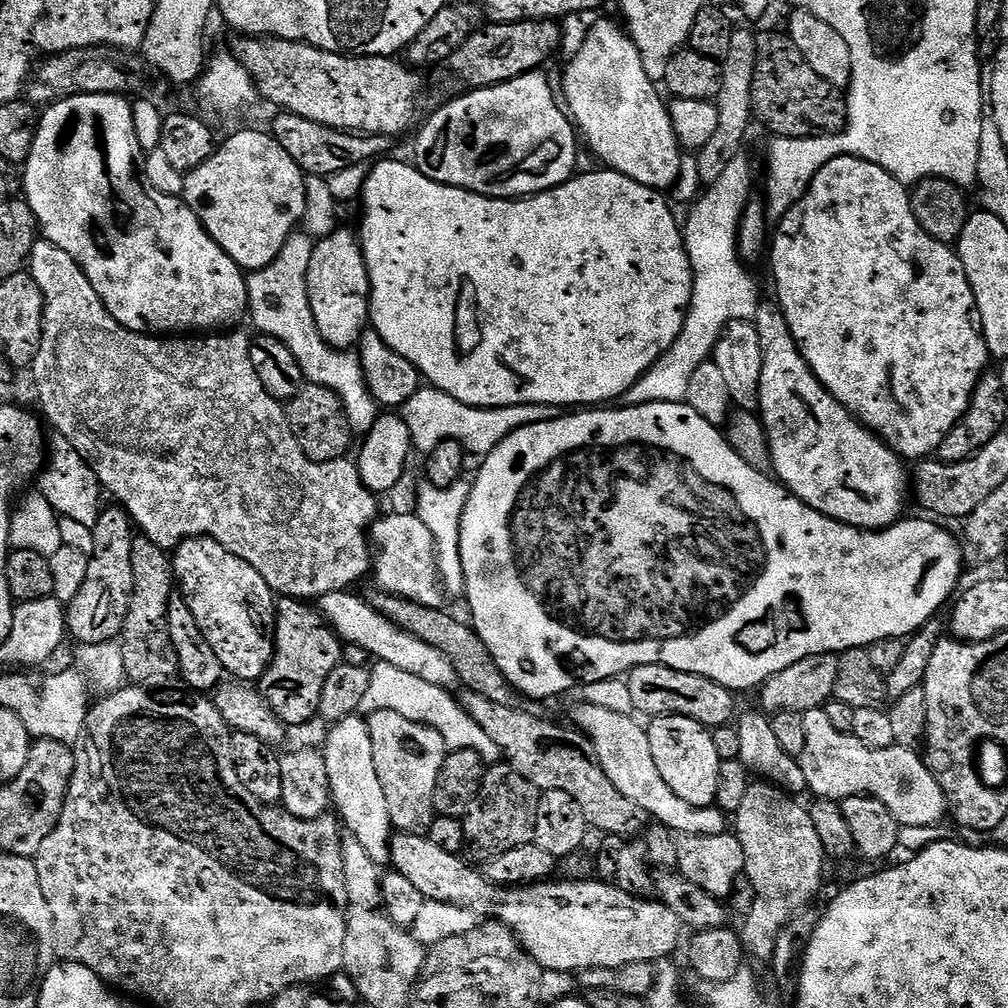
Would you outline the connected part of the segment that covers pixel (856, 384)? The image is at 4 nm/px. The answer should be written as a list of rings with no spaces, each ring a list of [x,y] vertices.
[[[839,156],[826,162],[826,166],[822,166],[822,170],[814,174],[804,197],[784,216],[779,217],[777,224],[780,225],[777,228],[775,225],[774,235],[770,240],[772,280],[776,283],[774,300],[780,313],[786,318],[786,326],[790,326],[790,334],[812,373],[847,412],[851,412],[860,423],[877,433],[888,447],[896,451],[897,456],[905,461],[919,462],[939,453],[946,434],[950,434],[950,430],[954,430],[957,422],[968,413],[974,390],[989,371],[990,363],[982,318],[974,302],[974,290],[970,290],[966,270],[962,270],[962,262],[956,255],[955,247],[930,238],[930,234],[926,234],[926,230],[918,226],[918,218],[914,218],[912,209],[912,197],[905,185],[898,183],[886,170],[882,170],[882,166],[866,162],[857,156]]]

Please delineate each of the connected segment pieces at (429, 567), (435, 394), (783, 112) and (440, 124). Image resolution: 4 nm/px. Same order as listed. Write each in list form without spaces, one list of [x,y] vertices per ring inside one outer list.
[[[392,512],[372,521],[370,544],[374,549],[375,587],[391,596],[401,596],[427,608],[444,608],[446,589],[436,571],[436,547],[434,534],[430,534],[426,522],[415,514]]]
[[[431,386],[421,387],[402,409],[404,425],[410,430],[412,447],[417,453],[426,454],[443,440],[457,440],[464,447],[465,453],[472,455],[473,452],[477,458],[487,456],[494,450],[494,446],[498,446],[498,442],[514,434],[514,430],[538,422],[556,420],[560,415],[561,409],[550,404],[519,404],[501,408],[466,406],[466,402],[458,402],[458,398]]]
[[[783,31],[760,32],[756,38],[756,66],[752,69],[752,114],[785,140],[805,140],[807,136],[826,136],[843,132],[848,122],[845,97],[818,78],[798,54],[798,46]]]
[[[540,70],[527,72],[525,76],[519,76],[501,84],[494,84],[491,88],[473,88],[444,102],[448,104],[442,105],[424,125],[422,125],[423,123],[419,125],[419,128],[421,128],[420,133],[416,136],[416,160],[414,159],[414,167],[422,174],[426,174],[426,178],[430,178],[434,182],[461,188],[467,192],[476,192],[480,196],[490,196],[493,200],[537,196],[539,192],[549,192],[551,188],[556,188],[559,184],[564,184],[567,180],[572,179],[577,171],[576,136],[578,140],[578,132],[567,111],[562,107],[557,93],[556,96],[552,93],[552,84],[543,76],[544,74]]]

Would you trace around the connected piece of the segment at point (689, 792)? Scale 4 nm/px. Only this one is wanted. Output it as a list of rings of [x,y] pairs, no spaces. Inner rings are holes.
[[[657,716],[647,725],[647,730],[654,762],[658,765],[666,786],[670,786],[670,790],[674,790],[678,798],[690,802],[690,806],[713,807],[718,794],[721,760],[715,750],[711,731],[704,725],[694,722],[694,718],[685,716]]]

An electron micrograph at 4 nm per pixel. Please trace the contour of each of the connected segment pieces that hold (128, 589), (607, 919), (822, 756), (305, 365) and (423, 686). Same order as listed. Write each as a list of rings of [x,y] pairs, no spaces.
[[[111,507],[101,511],[98,522],[92,528],[94,550],[88,557],[86,582],[82,582],[82,590],[78,590],[66,606],[66,632],[71,639],[72,636],[76,639],[77,645],[116,640],[130,606],[134,586],[134,570],[130,570],[134,525],[131,516],[122,507]]]
[[[400,832],[392,837],[391,867],[398,874],[402,874],[402,878],[408,879],[424,895],[425,900],[460,904],[480,914],[489,912],[493,921],[505,924],[516,935],[524,949],[539,962],[541,969],[576,974],[585,968],[617,968],[634,962],[652,964],[662,958],[671,957],[680,944],[682,925],[678,915],[659,899],[626,894],[626,890],[618,890],[599,878],[576,880],[573,884],[489,884],[483,871],[479,867],[471,868],[467,862],[469,863],[463,855],[442,850],[442,846],[434,846],[434,842],[430,842],[424,834]]]
[[[815,708],[804,713],[804,721],[806,722],[806,750],[802,750],[798,759],[802,774],[806,774],[807,791],[813,792],[811,794],[813,797],[842,802],[851,796],[873,796],[875,800],[882,802],[882,806],[886,806],[886,810],[893,815],[896,823],[905,829],[928,828],[946,816],[950,808],[948,799],[944,796],[942,786],[938,786],[934,774],[930,774],[930,770],[924,764],[924,757],[919,751],[899,746],[874,750],[858,742],[858,738],[851,732],[834,730],[834,725],[830,723],[830,718],[826,718],[823,708]]]
[[[303,230],[293,232],[282,246],[278,258],[270,262],[270,266],[247,277],[247,315],[250,320],[252,316],[256,323],[257,333],[273,336],[289,348],[307,383],[317,384],[340,395],[353,433],[367,434],[376,421],[378,405],[375,398],[368,393],[360,357],[352,350],[331,348],[318,334],[318,326],[310,310],[307,278],[313,243],[314,240]]]
[[[376,662],[370,668],[370,687],[362,698],[360,712],[367,714],[378,710],[394,710],[394,714],[402,714],[404,718],[417,720],[419,724],[438,730],[451,751],[474,750],[484,759],[485,765],[497,763],[501,759],[498,745],[487,736],[482,726],[478,726],[478,722],[474,722],[474,718],[470,718],[470,714],[466,714],[459,699],[450,693],[448,688],[439,688],[437,684],[426,682],[424,676]]]

